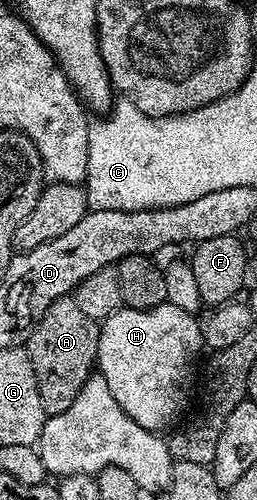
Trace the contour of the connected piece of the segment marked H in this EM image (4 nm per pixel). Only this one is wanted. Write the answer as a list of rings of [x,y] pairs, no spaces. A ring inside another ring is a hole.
[[[165,301],[148,310],[124,308],[102,319],[98,373],[109,384],[113,400],[141,428],[163,432],[166,426],[174,427],[180,421],[191,389],[197,386],[199,353],[205,350],[203,327],[197,318],[194,313]]]

